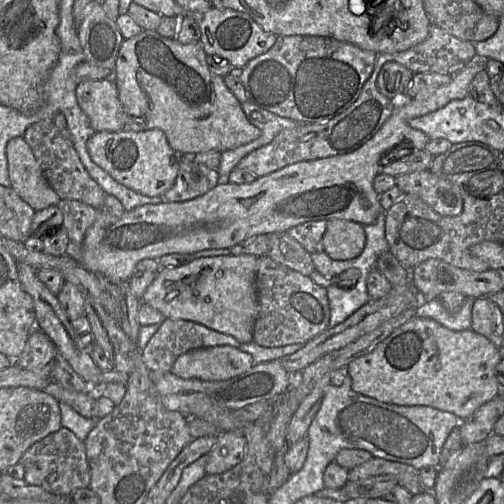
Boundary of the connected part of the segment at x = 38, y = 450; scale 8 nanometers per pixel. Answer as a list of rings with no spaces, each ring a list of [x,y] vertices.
[[[60,428],[43,439],[35,442],[21,457],[25,468],[24,480],[39,486],[48,492],[60,496],[69,496],[81,488],[88,488],[91,479],[87,461],[85,442],[67,428]]]

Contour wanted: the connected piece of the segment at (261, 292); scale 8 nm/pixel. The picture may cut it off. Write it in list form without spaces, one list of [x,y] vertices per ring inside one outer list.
[[[267,256],[258,257],[255,278],[259,305],[253,328],[253,342],[263,347],[281,347],[306,344],[326,331],[330,321],[327,289],[305,276]]]

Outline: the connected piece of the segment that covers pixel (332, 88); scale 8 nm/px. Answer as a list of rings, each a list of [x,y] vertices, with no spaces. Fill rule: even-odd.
[[[278,36],[275,44],[264,54],[250,60],[239,76],[248,101],[281,117],[299,123],[324,123],[337,116],[359,97],[363,85],[371,76],[378,54],[359,47],[321,36]]]

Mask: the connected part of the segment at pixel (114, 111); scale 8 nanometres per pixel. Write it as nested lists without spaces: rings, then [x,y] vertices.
[[[111,79],[88,80],[77,84],[76,99],[95,132],[118,132],[126,129],[126,118]]]

